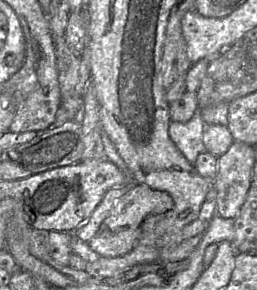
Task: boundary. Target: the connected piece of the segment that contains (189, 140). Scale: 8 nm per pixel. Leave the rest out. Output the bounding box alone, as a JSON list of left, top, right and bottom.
[169,109,206,165]

